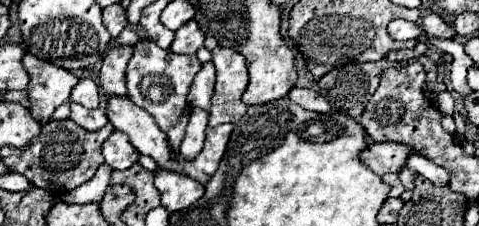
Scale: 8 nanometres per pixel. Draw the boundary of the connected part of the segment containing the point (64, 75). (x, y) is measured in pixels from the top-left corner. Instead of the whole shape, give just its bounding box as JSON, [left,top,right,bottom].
[22,54,78,124]

